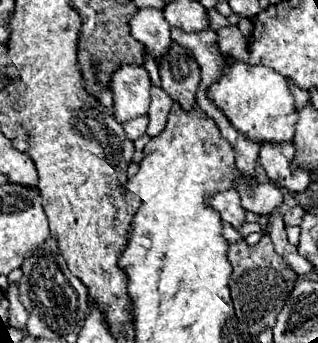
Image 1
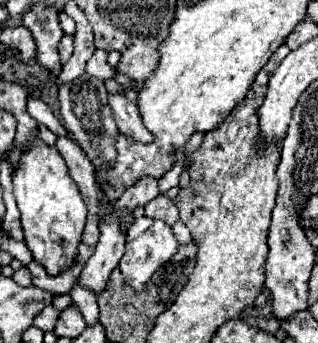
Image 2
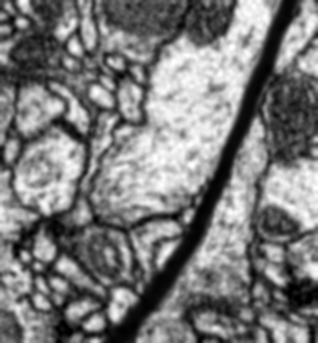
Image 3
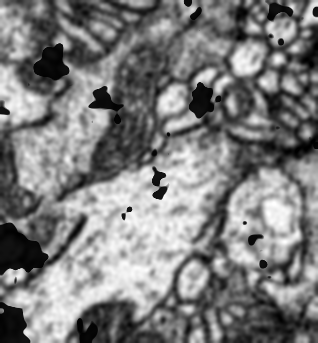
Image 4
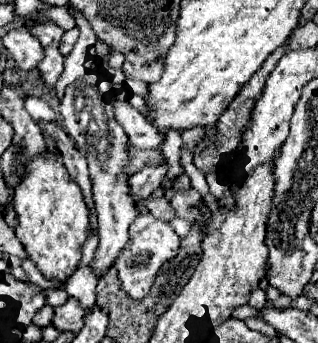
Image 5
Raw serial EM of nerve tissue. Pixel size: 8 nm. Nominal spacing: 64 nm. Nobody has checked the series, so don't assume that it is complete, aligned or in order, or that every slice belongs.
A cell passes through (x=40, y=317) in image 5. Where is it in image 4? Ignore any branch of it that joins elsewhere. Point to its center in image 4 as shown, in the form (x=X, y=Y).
(x=278, y=58)

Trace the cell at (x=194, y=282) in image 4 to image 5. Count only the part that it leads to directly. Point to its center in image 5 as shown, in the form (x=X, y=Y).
(x=141, y=134)

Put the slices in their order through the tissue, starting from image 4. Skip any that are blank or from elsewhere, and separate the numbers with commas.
4, 3, 1, 2, 5

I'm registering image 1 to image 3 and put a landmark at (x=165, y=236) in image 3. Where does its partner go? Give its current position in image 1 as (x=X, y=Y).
(x=147, y=107)

